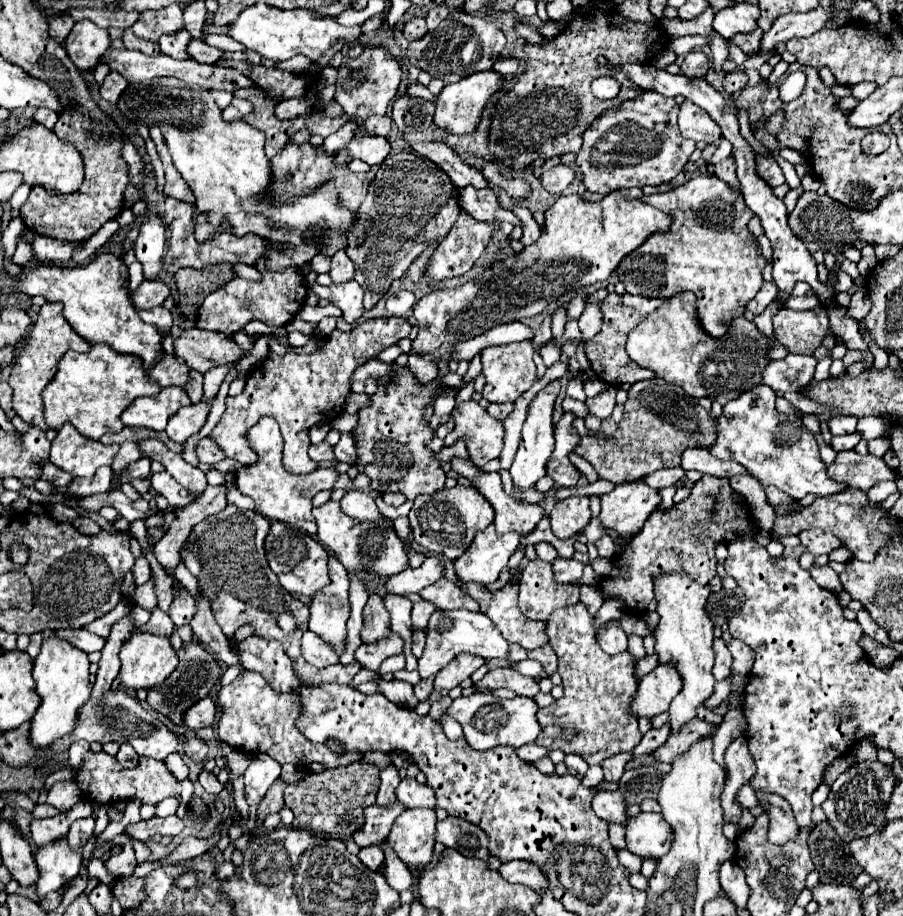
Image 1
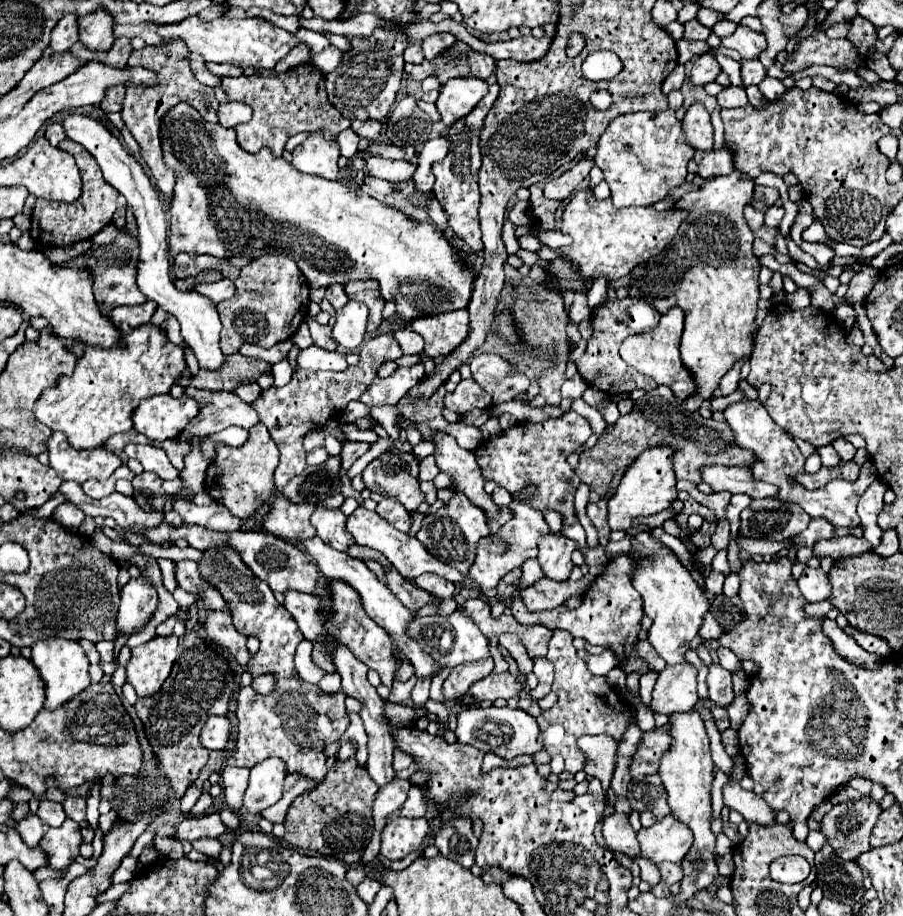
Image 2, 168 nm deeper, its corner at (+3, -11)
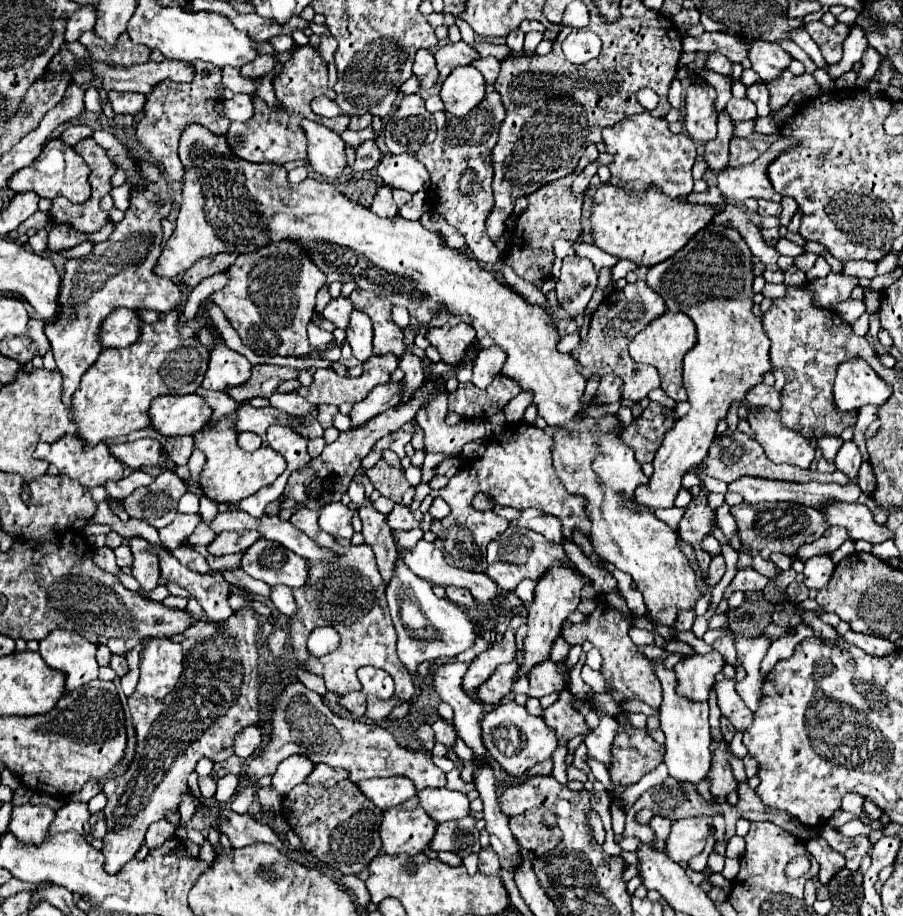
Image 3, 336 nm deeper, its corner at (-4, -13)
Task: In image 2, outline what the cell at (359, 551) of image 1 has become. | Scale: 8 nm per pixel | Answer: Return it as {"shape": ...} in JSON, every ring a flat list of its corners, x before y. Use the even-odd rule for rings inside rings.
{"shape":[[317,509,311,515,311,523,317,529,317,537,329,543,333,549,347,551,353,543,351,535,345,531,345,515,339,509]]}

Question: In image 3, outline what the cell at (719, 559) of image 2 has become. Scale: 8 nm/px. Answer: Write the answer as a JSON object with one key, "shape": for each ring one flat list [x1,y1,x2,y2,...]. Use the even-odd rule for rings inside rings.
{"shape":[[722,503,722,505,716,509,716,517,718,517,718,525,720,525,720,529,724,531,724,535,726,535,728,539,732,539,734,533,736,533,736,521,734,521,734,517,732,517,732,513,730,513,730,505,728,505,728,503]]}

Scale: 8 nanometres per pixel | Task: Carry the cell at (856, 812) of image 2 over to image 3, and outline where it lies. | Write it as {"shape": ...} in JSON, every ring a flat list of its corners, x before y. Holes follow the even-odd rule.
{"shape":[[828,824,822,828,821,837,828,841,832,849,840,851,846,857,846,867,852,873,860,869,860,861,866,857,866,853,872,847,866,837,846,837]]}

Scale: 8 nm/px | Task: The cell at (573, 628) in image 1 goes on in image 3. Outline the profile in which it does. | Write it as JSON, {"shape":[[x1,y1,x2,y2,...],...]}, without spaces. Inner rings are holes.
{"shape":[[564,689,560,693,560,699,550,705,548,709,544,709,544,721,548,727,552,727,556,731,558,737,562,739,572,739,580,733,588,733,588,727,584,723,584,717,574,711,572,703,576,699,568,693,568,689]]}

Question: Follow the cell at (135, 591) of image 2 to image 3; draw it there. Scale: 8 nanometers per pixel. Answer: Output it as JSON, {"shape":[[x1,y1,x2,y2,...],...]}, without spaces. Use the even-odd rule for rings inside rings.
{"shape":[[142,537,130,539,130,549,134,555,132,563,132,577,140,583,144,591,154,589,160,583,160,571,158,571,158,557,150,551,150,543]]}

